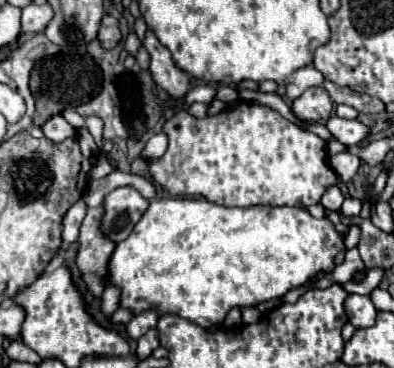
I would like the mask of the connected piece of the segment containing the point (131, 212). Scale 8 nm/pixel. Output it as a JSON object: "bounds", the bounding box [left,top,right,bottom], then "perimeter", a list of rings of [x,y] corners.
{"bounds":[101,186,149,242],"perimeter":[[[121,186],[105,198],[105,218],[101,230],[107,232],[113,242],[125,240],[139,218],[145,214],[149,200],[143,198],[133,186]]]}

